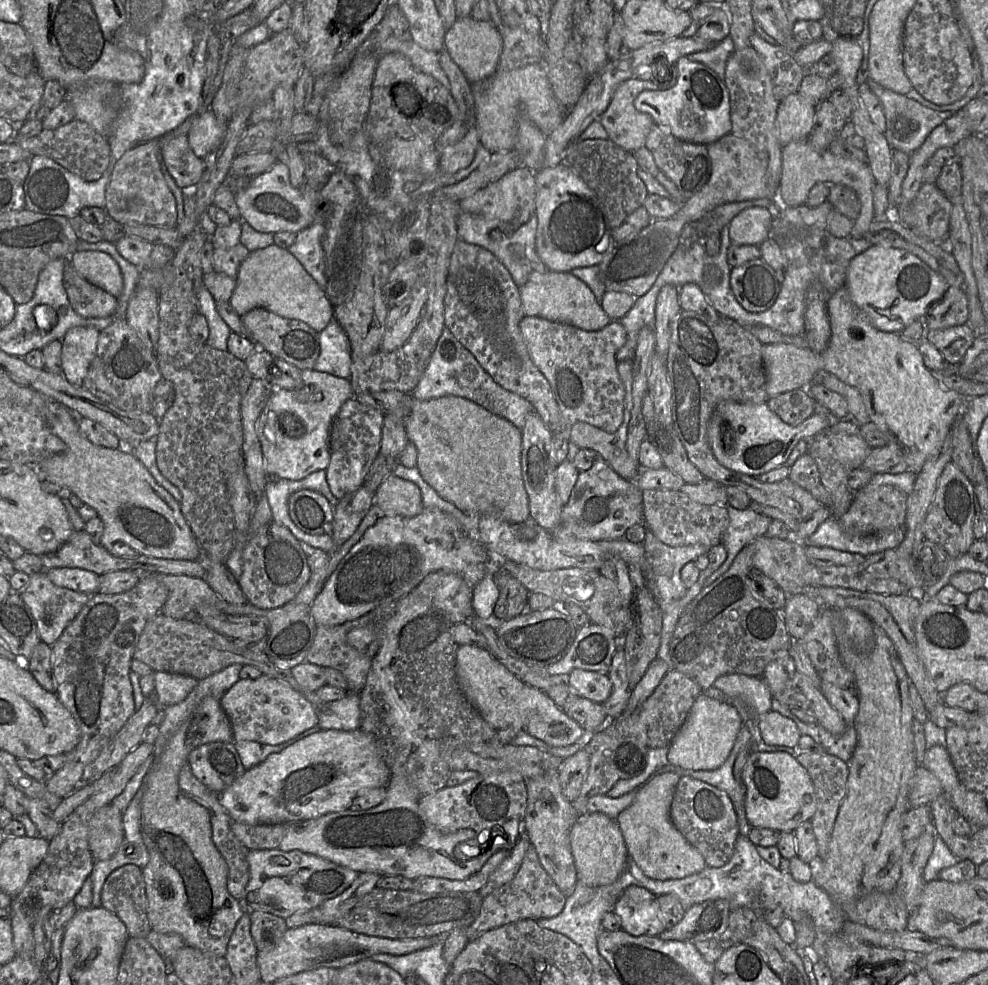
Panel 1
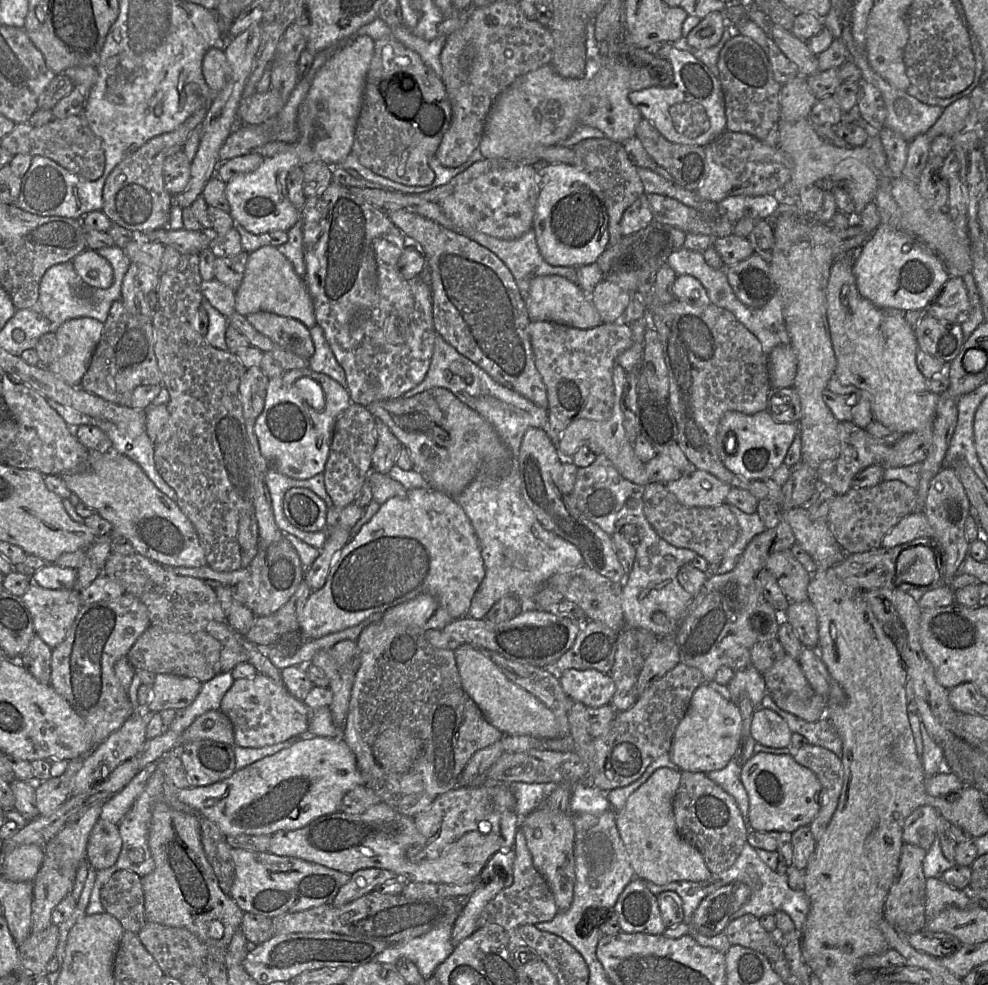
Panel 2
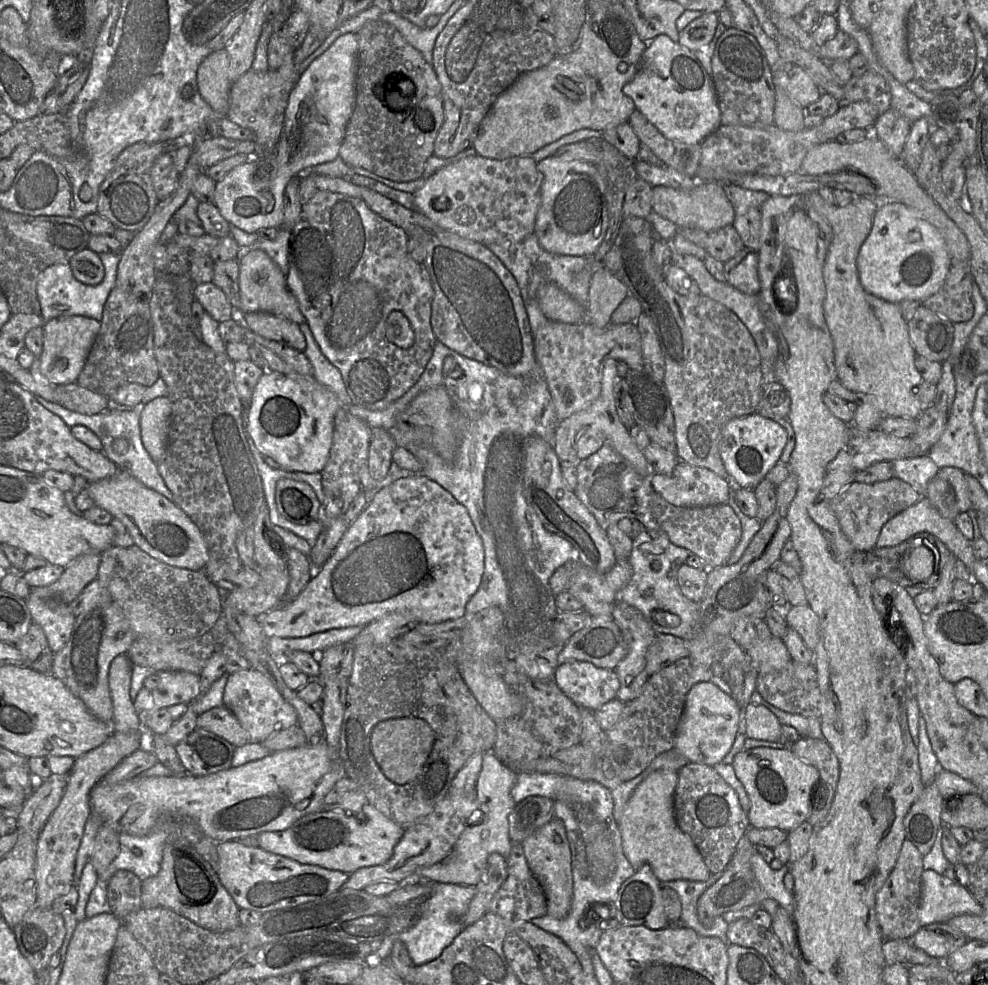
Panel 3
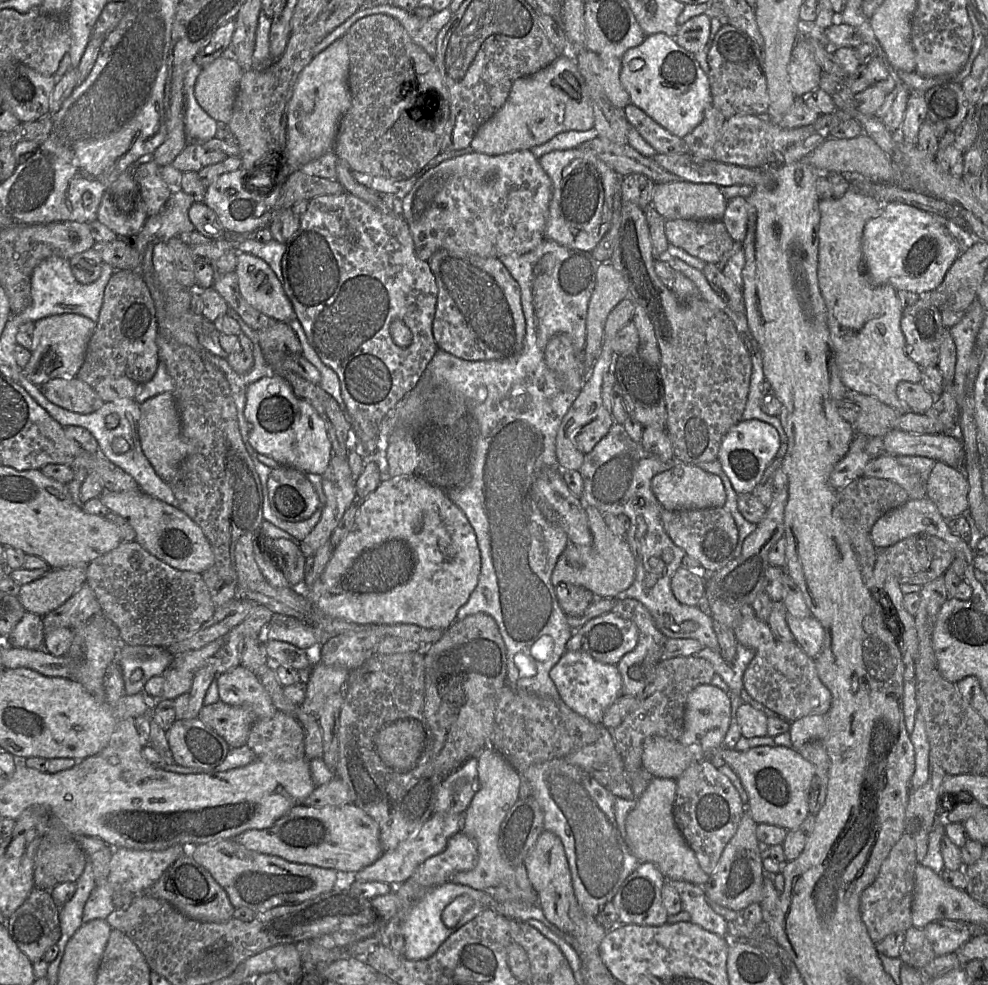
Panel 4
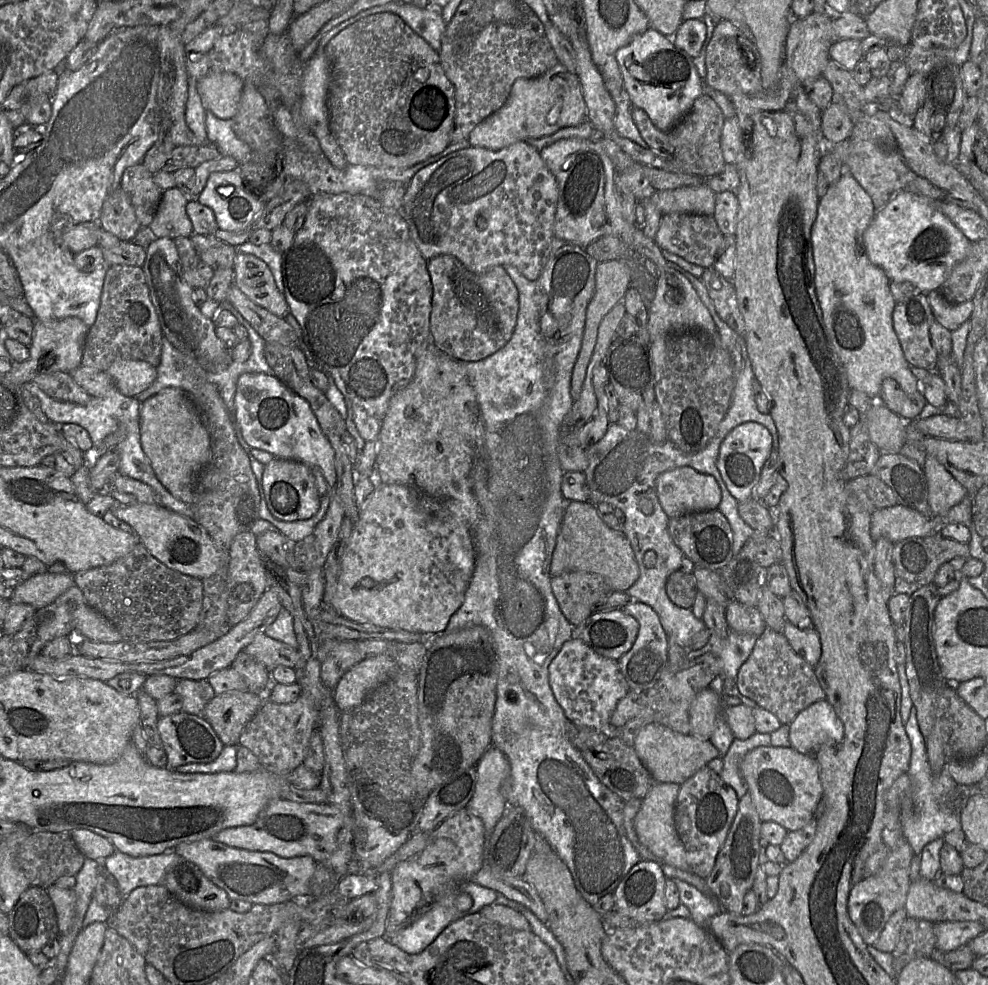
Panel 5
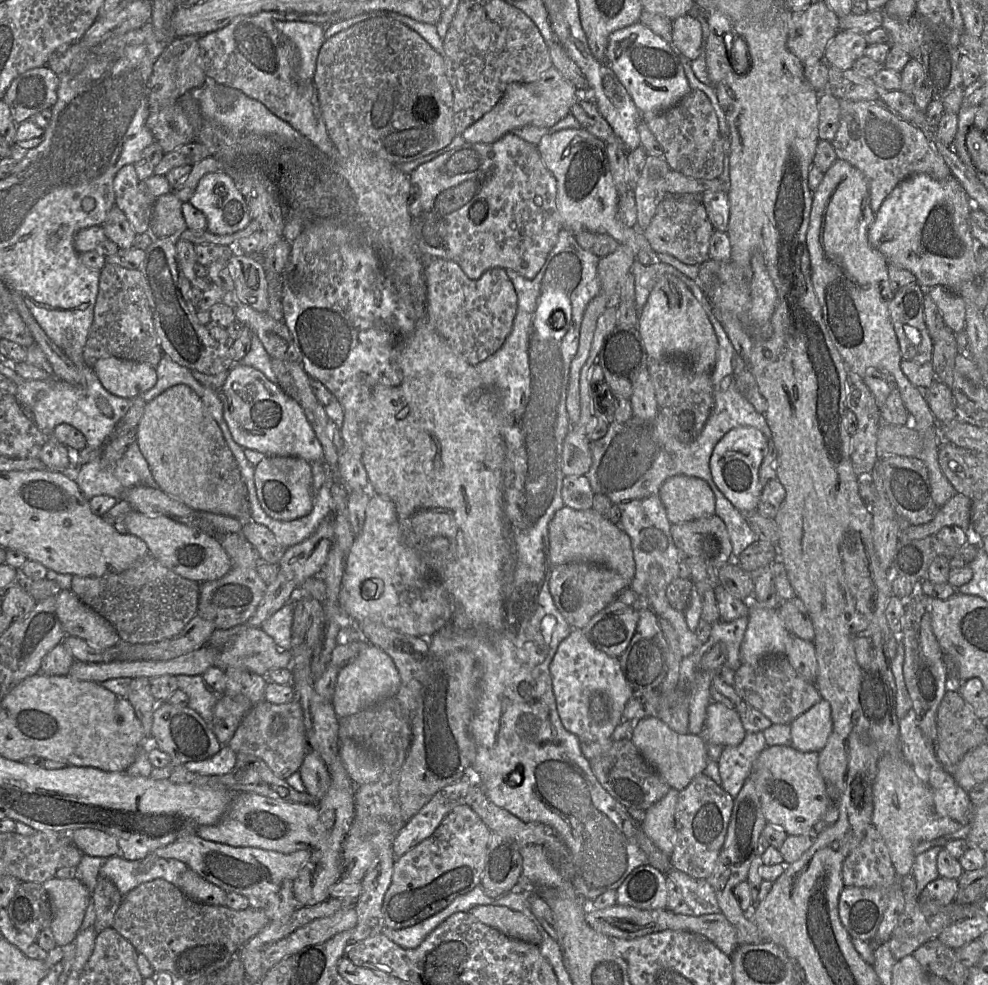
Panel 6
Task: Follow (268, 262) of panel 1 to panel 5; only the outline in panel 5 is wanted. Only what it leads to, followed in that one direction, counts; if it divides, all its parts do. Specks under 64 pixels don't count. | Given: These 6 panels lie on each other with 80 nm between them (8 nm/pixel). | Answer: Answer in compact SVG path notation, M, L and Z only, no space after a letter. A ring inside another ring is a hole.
M237 253L233 270L238 289L254 304L286 318L289 307L284 293L278 289L266 263L252 254Z

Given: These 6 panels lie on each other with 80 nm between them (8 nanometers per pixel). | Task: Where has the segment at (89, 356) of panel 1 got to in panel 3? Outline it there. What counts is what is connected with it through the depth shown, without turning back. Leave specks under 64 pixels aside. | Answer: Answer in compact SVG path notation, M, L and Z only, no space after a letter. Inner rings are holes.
M85 316L49 320L43 327L43 351L38 357L39 373L52 385L75 383L99 333L101 322Z

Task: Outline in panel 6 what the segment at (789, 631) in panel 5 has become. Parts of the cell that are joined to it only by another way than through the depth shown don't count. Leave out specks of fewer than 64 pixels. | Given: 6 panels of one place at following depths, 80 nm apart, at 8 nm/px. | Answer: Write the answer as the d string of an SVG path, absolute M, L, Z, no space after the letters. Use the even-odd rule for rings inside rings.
M790 635L785 655L799 675L807 681L815 682L817 658L813 641Z

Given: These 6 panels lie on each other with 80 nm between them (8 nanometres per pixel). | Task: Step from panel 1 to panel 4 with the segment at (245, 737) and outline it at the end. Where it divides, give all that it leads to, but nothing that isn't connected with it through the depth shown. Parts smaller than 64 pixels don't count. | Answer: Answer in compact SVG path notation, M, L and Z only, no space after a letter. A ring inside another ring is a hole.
M243 666L217 675L220 701L252 709L255 721L272 718L278 711L256 674Z

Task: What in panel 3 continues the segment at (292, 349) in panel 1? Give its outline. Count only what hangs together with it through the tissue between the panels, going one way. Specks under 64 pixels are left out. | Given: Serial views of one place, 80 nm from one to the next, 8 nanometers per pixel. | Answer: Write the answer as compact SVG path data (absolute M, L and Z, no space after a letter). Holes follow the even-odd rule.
M266 312L245 313L244 321L255 334L285 344L300 352L306 349L306 339L299 324Z

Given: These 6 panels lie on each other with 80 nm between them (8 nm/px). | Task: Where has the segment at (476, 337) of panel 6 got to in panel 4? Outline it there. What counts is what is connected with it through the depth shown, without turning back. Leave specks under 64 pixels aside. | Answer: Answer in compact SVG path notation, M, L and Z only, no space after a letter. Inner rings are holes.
M439 249L427 262L437 286L432 330L439 349L468 361L503 360L522 351L526 323L520 288L498 258Z

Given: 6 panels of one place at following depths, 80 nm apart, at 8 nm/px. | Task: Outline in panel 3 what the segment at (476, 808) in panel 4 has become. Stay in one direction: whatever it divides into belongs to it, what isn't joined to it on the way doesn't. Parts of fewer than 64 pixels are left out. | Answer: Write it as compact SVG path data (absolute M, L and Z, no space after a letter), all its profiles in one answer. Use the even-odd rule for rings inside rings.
M493 751L485 752L477 782L477 799L484 813L483 821L467 827L445 859L421 868L415 879L475 887L483 878L491 854L499 853L508 859L513 847L509 838L509 815L516 805L511 796L516 778L517 774L502 763Z

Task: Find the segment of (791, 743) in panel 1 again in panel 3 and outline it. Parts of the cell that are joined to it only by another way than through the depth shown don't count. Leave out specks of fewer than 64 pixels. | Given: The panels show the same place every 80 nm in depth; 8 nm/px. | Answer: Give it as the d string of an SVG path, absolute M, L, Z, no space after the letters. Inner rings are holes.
M749 704L745 710L748 738L781 742L782 724L776 715L763 705Z

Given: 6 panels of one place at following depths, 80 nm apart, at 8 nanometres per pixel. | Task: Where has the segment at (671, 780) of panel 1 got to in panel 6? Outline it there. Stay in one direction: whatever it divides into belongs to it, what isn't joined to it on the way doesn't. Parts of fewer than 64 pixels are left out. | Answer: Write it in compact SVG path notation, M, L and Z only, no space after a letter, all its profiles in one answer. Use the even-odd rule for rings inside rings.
M670 788L668 793L645 811L641 830L668 857L675 846L675 810L679 791Z

